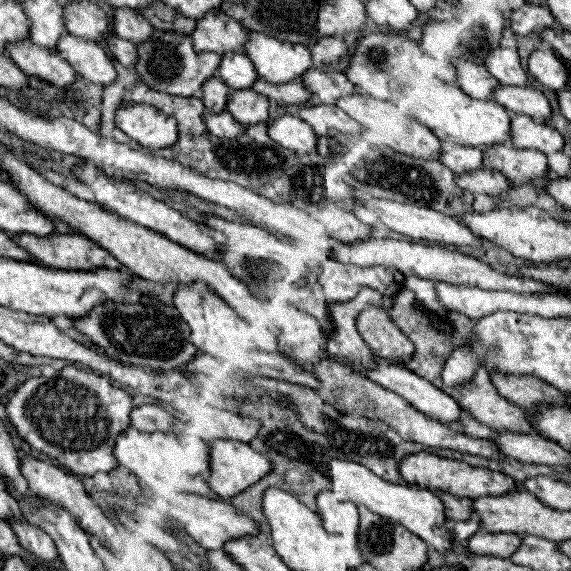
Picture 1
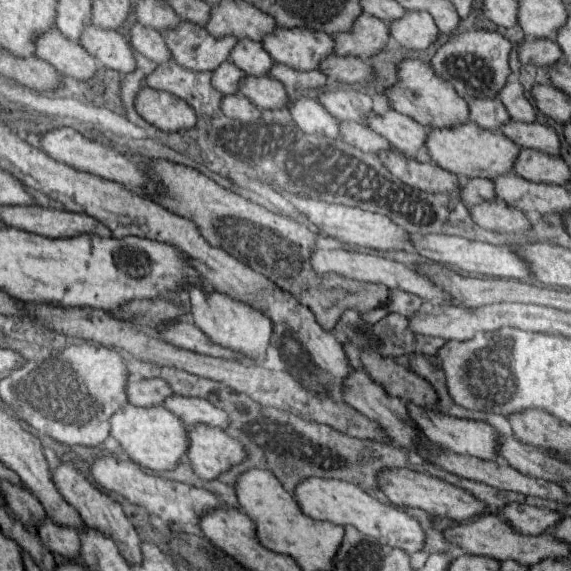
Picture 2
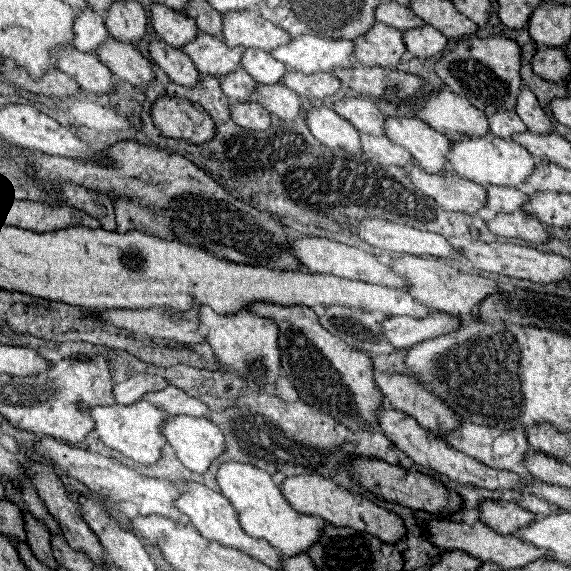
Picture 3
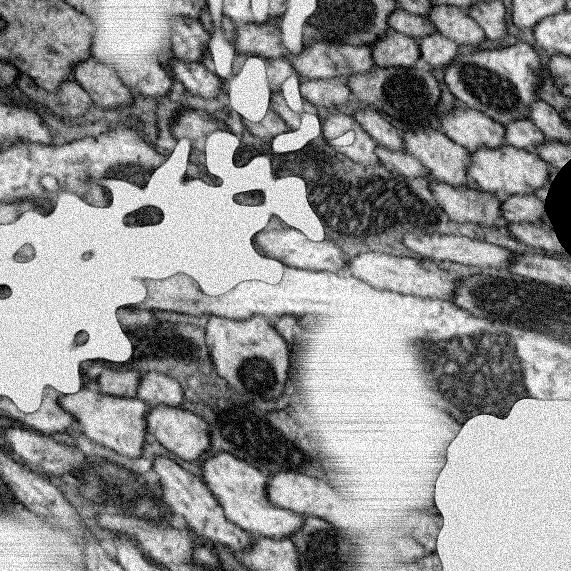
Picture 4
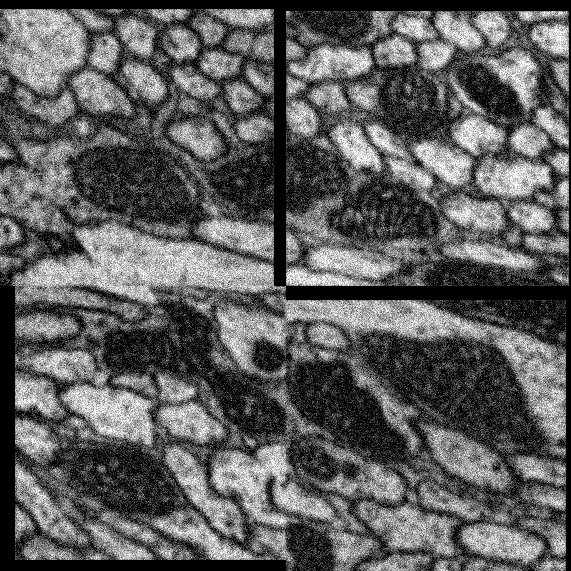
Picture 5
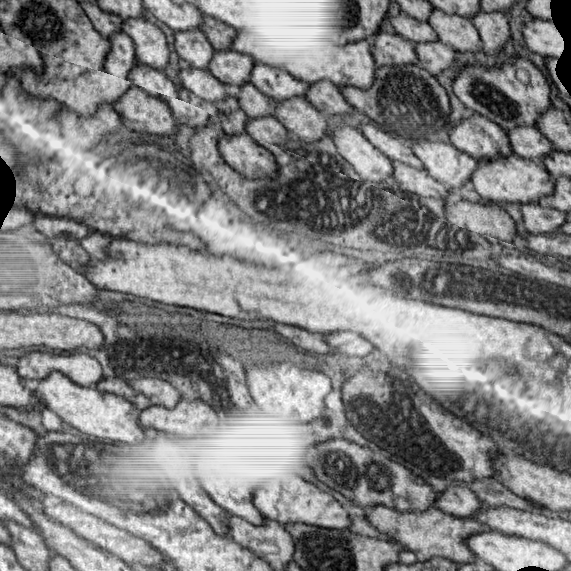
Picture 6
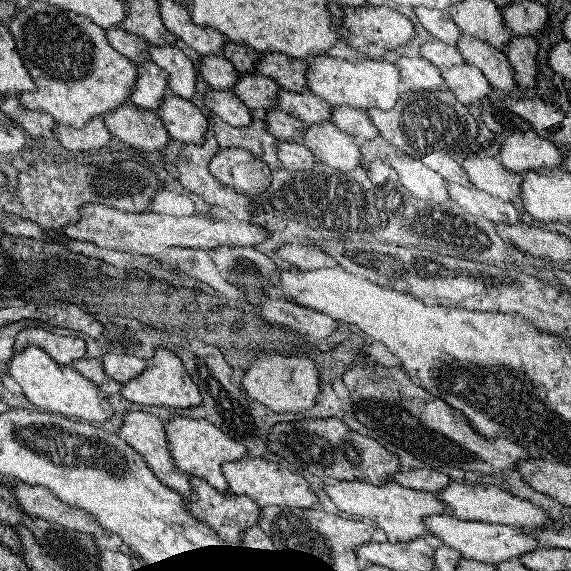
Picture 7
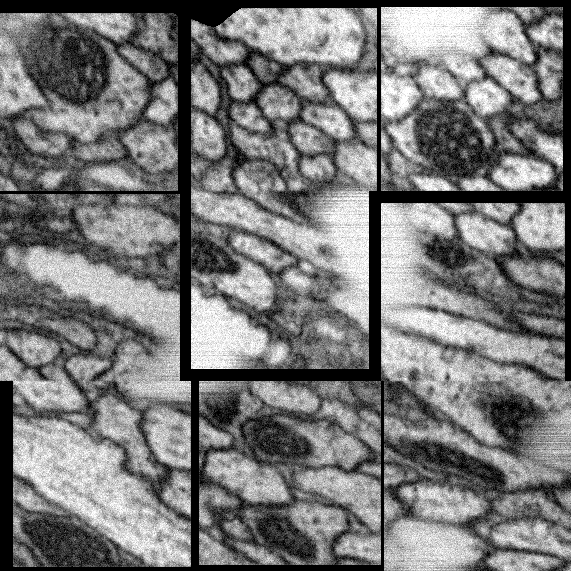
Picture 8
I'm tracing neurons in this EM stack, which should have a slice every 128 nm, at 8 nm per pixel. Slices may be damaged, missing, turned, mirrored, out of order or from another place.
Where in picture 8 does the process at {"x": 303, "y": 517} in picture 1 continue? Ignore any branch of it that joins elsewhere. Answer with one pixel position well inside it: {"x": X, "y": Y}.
{"x": 183, "y": 442}

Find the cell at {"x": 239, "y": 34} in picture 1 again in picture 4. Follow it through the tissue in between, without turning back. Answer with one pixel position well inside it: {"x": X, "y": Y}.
{"x": 261, "y": 39}

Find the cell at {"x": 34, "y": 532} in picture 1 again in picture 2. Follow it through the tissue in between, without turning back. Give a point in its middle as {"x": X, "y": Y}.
{"x": 61, "y": 540}

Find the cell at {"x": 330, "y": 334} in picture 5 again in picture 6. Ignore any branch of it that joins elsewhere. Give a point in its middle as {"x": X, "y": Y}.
{"x": 352, "y": 345}

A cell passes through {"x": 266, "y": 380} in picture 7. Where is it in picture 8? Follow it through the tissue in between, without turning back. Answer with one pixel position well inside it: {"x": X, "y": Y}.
{"x": 295, "y": 398}

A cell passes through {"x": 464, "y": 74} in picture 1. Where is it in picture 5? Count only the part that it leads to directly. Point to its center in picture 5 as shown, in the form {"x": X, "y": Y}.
{"x": 526, "y": 140}

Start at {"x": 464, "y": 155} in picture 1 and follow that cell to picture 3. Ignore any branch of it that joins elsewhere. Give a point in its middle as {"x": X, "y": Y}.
{"x": 502, "y": 200}

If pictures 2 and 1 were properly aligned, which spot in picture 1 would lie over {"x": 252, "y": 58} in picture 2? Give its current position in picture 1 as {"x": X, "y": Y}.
{"x": 247, "y": 82}

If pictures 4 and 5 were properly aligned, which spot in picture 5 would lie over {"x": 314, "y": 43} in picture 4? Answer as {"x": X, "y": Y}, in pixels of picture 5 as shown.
{"x": 302, "y": 40}

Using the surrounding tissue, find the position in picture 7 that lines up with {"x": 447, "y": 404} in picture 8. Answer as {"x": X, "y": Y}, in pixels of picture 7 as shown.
{"x": 458, "y": 399}

